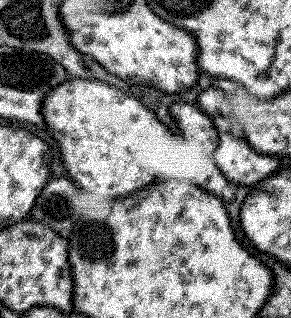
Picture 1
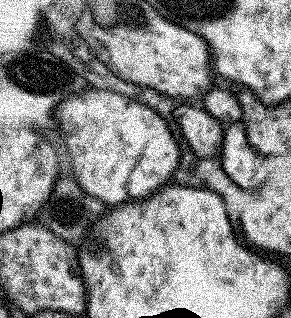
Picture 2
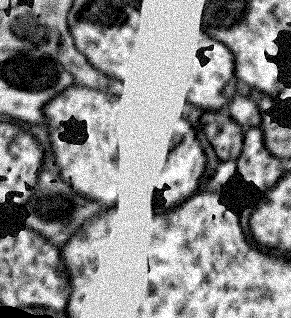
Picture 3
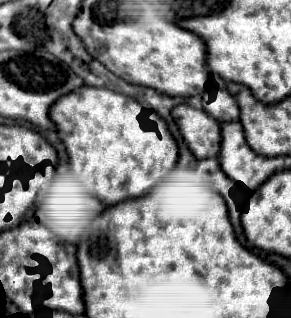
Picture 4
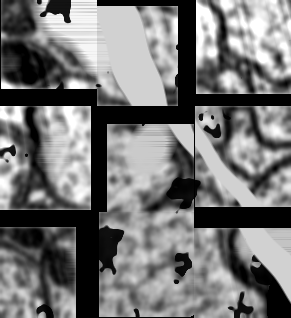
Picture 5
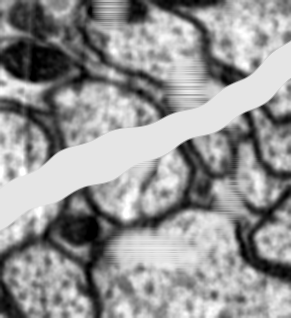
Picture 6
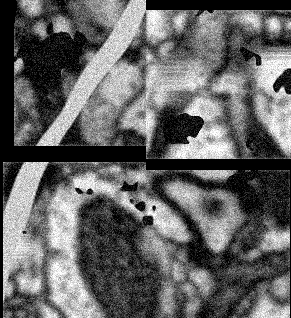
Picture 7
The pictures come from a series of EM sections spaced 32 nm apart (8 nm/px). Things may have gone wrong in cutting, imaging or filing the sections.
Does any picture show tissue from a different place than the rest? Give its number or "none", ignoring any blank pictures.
7

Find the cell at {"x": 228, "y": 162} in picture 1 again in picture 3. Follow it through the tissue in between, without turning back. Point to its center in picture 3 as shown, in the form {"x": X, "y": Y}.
{"x": 261, "y": 173}

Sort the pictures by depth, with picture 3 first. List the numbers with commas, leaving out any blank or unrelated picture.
3, 6, 2, 4, 5, 1

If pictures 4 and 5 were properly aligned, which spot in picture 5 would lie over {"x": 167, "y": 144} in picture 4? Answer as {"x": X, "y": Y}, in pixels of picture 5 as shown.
{"x": 170, "y": 166}

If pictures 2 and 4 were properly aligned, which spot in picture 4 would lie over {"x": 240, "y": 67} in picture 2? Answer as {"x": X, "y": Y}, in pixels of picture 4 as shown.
{"x": 240, "y": 67}

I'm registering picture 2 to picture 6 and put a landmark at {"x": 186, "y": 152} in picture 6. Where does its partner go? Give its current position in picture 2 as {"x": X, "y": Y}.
{"x": 178, "y": 138}

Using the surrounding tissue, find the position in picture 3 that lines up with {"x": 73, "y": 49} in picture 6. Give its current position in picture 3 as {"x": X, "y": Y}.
{"x": 62, "y": 55}

